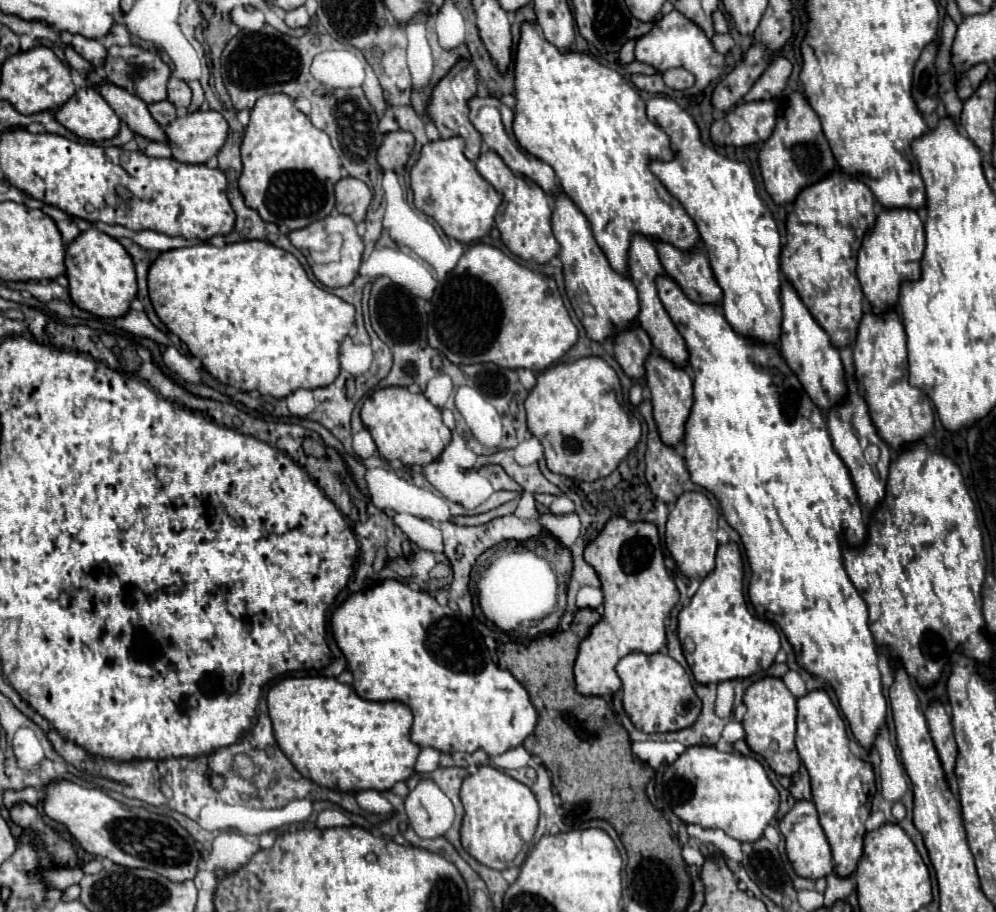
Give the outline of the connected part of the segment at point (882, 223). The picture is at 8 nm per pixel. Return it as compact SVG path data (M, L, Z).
M882 208L874 226L864 234L858 250L858 280L864 296L874 312L884 312L896 306L900 284L920 278L920 260L924 254L924 224L920 214L910 208Z

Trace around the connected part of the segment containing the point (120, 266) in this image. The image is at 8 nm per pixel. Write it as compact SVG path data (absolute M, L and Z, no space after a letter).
M90 228L74 240L74 244L66 250L66 276L70 280L70 296L74 304L94 316L100 318L120 318L130 310L130 302L138 294L136 284L136 270L130 254L124 250L124 246L96 230Z

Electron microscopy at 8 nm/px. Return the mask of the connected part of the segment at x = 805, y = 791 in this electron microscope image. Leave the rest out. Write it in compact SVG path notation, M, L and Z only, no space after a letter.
M800 766L800 770L796 774L792 774L792 784L790 784L790 792L796 800L810 800L810 778L804 766Z

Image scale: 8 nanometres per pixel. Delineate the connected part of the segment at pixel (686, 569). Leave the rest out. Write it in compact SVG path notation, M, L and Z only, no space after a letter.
M684 492L668 514L666 522L666 546L676 560L678 568L688 578L706 578L714 570L714 554L718 548L718 510L702 492Z

